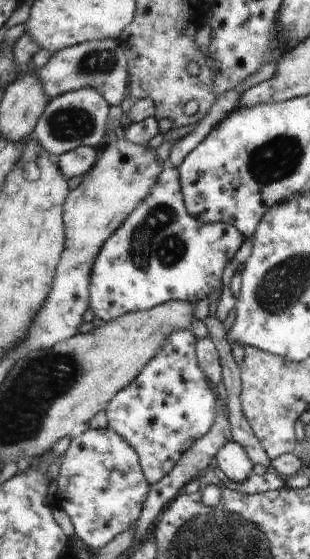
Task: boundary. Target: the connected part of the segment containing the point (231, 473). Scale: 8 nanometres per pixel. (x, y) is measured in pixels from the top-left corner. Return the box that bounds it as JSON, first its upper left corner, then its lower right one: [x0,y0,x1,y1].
[217,439,254,482]

